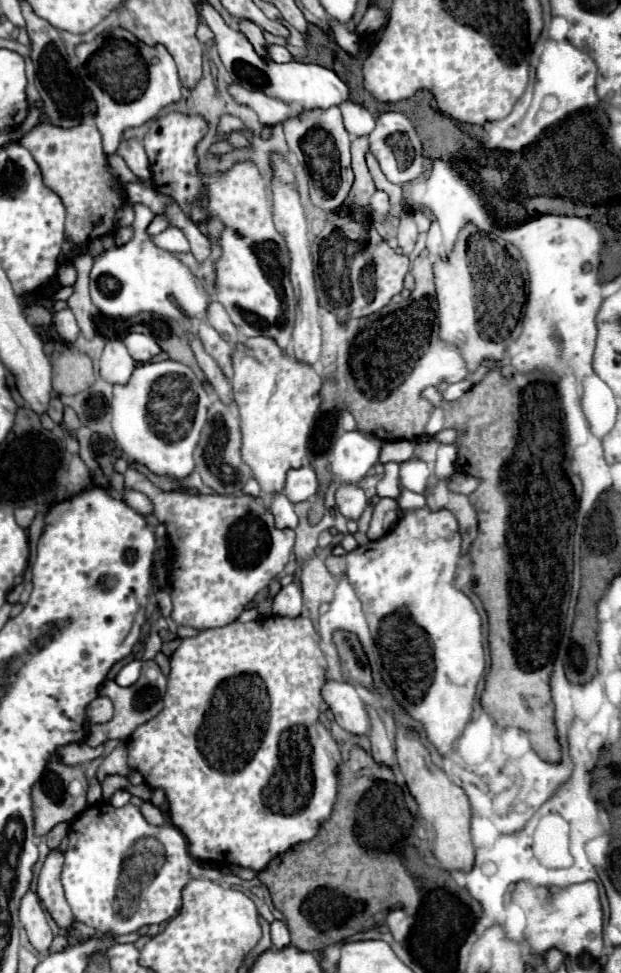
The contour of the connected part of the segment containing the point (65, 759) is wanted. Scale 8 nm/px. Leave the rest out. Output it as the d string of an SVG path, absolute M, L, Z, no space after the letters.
M73 742L73 744L67 744L63 746L59 752L59 760L63 764L69 764L69 766L81 766L89 760L95 760L103 754L103 746L97 746L97 748L91 748L83 742Z

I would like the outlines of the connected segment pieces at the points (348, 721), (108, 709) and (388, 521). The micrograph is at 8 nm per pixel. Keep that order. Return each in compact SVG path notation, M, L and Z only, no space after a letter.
M327 680L321 690L323 700L331 708L335 722L351 734L367 734L369 716L367 710L349 682Z
M99 696L87 706L87 718L91 724L103 724L113 718L113 704L109 698Z
M381 498L375 508L373 508L373 518L367 530L367 538L369 540L379 540L383 538L403 516L403 510L399 508L397 500L393 498Z

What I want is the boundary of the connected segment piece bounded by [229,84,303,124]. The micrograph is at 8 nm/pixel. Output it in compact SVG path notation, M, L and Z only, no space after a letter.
M233 84L229 88L229 92L233 94L233 98L241 104L247 104L251 106L257 116L259 116L259 122L261 124L279 124L279 122L285 122L289 118L301 118L303 112L301 110L295 110L293 106L277 100L277 98L271 98L271 96L265 96L263 92L251 92L239 84Z

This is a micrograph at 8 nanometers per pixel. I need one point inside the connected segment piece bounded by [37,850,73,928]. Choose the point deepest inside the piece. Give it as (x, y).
(49, 890)

